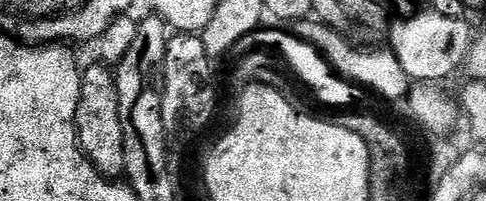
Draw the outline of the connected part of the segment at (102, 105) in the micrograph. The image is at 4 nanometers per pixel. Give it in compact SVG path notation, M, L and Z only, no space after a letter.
M108 66L84 68L79 89L77 106L77 144L89 158L89 163L100 175L114 181L125 173L125 142L123 141L123 121L119 117L119 93L117 76Z

